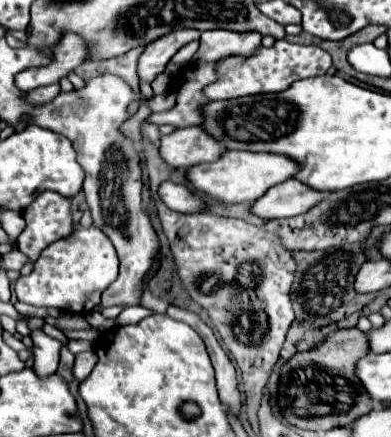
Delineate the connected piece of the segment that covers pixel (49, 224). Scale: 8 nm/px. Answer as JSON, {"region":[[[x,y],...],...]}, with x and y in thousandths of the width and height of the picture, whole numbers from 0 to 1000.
{"region":[[[110,439],[74,476],[59,481],[69,522],[49,540],[49,572],[69,581],[79,600],[54,613],[54,627],[79,625],[84,600],[125,558],[182,535],[176,471],[182,458],[151,449],[146,439]]]}

